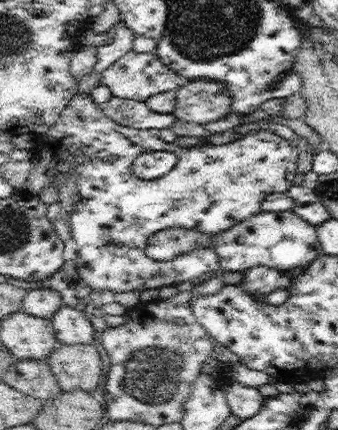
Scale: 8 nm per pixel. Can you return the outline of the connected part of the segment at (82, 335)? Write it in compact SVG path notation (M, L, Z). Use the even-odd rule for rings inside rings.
M74 302L61 307L61 310L57 311L52 319L56 324L60 345L96 343L96 325L85 311L79 310L75 306Z

